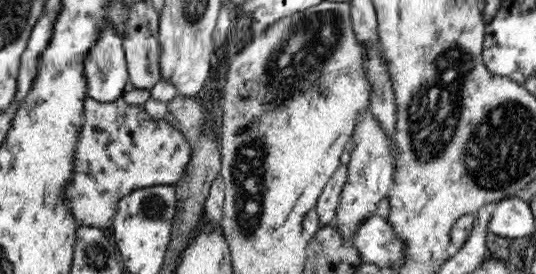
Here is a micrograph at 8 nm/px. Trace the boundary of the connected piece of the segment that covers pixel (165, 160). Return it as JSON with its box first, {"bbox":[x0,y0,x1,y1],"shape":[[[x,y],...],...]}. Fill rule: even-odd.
{"bbox":[61,97,191,230],"shape":[[[90,97],[83,98],[83,119],[77,134],[73,167],[61,194],[68,202],[67,211],[73,216],[77,228],[95,226],[108,230],[115,217],[121,198],[140,188],[174,185],[183,177],[191,157],[190,145],[179,131],[164,119],[156,119],[146,111],[144,104],[129,104],[122,98],[112,102],[100,102]]]}

